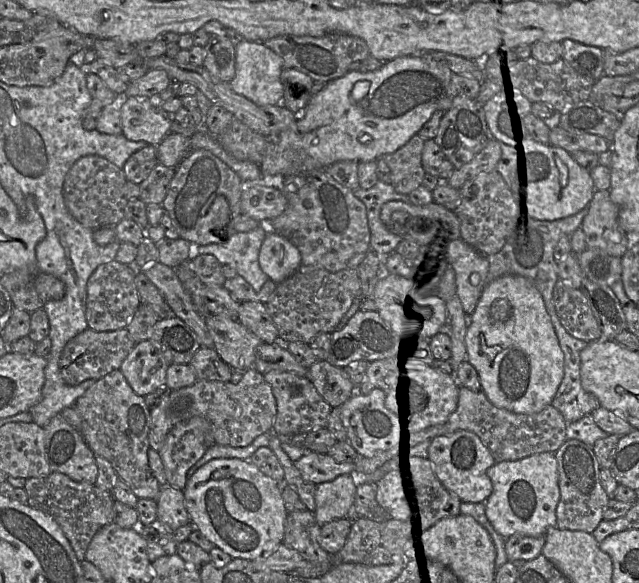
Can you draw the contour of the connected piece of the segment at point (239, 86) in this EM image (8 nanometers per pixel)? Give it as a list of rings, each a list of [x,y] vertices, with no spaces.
[[[243,39],[235,46],[235,75],[229,81],[231,89],[258,106],[279,105],[283,99],[283,85],[280,75],[283,61],[273,50],[262,42]]]

